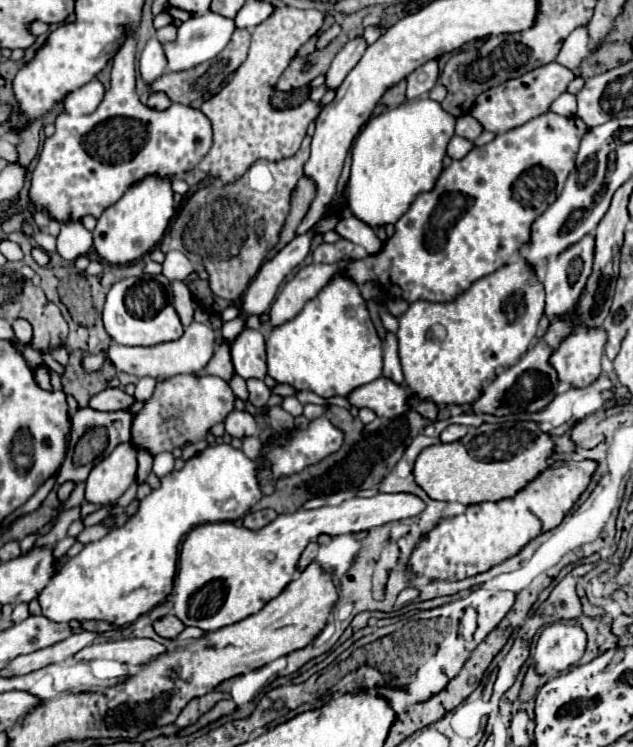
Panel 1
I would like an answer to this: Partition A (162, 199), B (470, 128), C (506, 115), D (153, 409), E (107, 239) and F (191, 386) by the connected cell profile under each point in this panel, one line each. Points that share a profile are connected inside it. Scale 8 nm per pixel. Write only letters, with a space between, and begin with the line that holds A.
A E
B
C
D F

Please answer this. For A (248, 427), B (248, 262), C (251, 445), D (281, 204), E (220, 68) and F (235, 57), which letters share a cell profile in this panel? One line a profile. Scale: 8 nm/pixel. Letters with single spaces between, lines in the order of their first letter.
A
B D
C
E F

